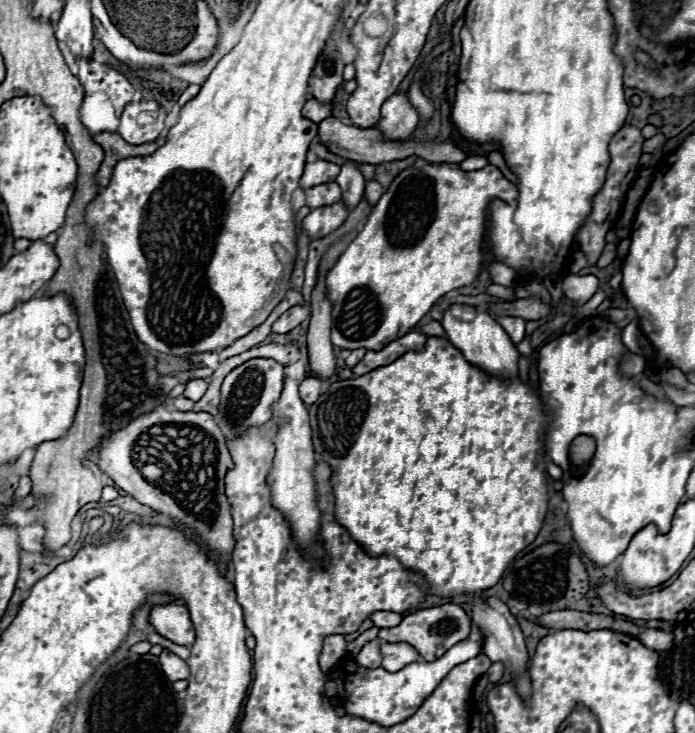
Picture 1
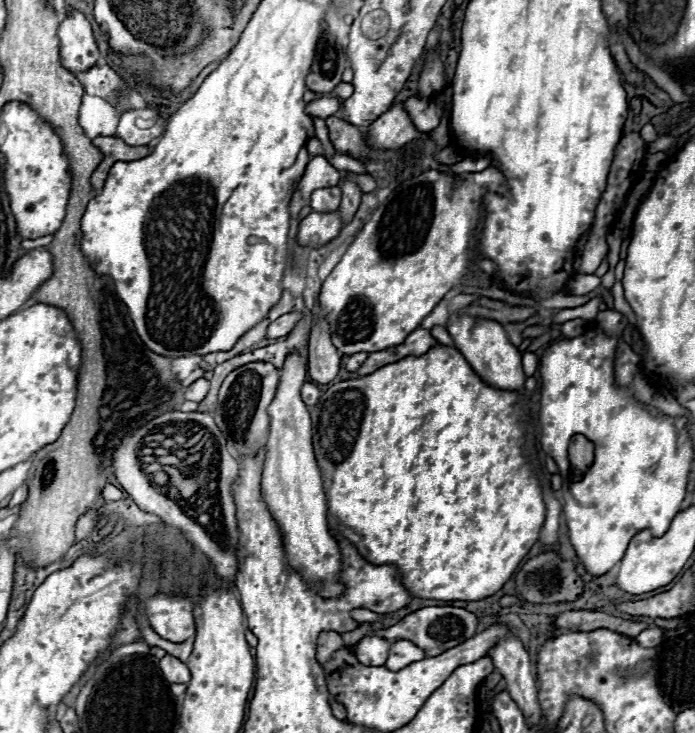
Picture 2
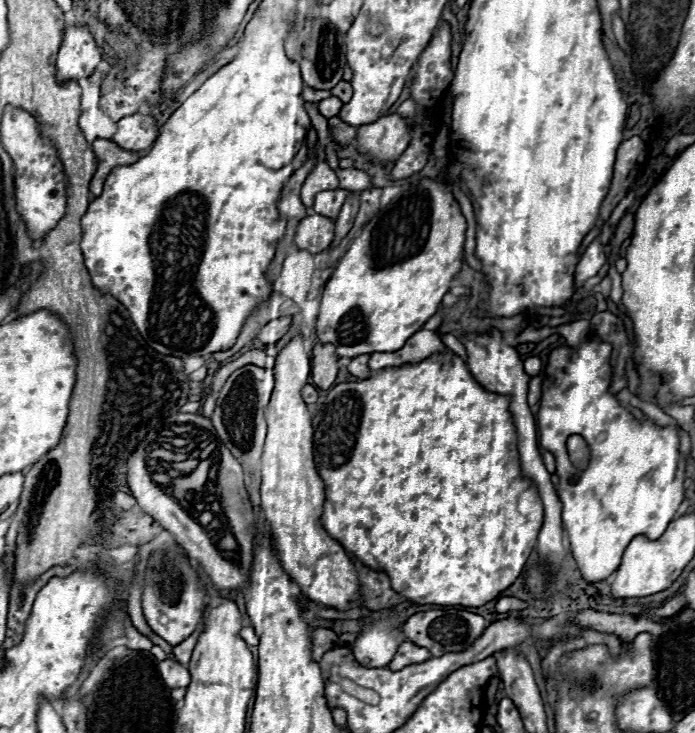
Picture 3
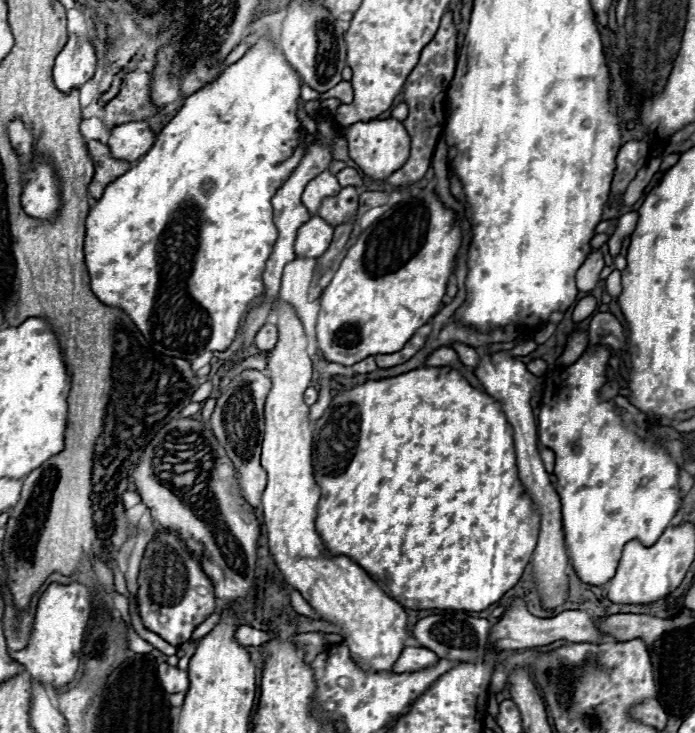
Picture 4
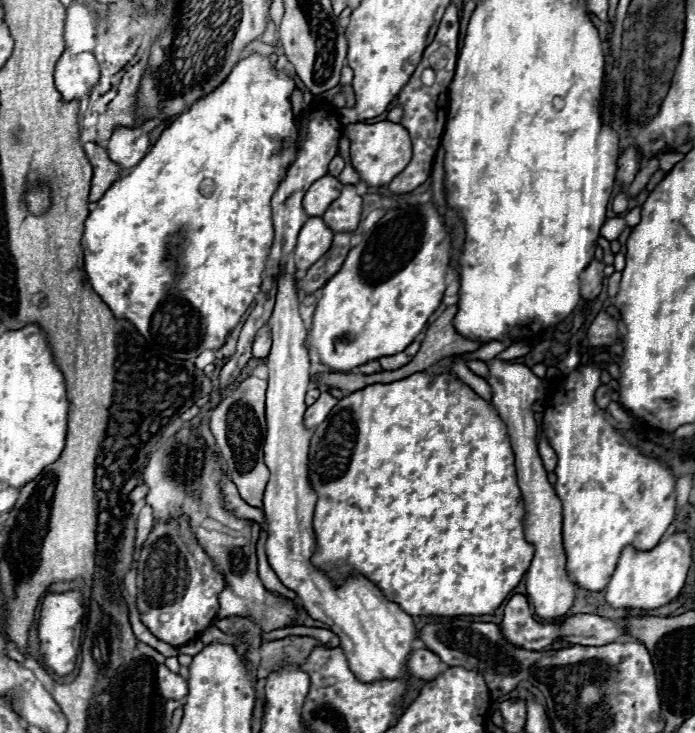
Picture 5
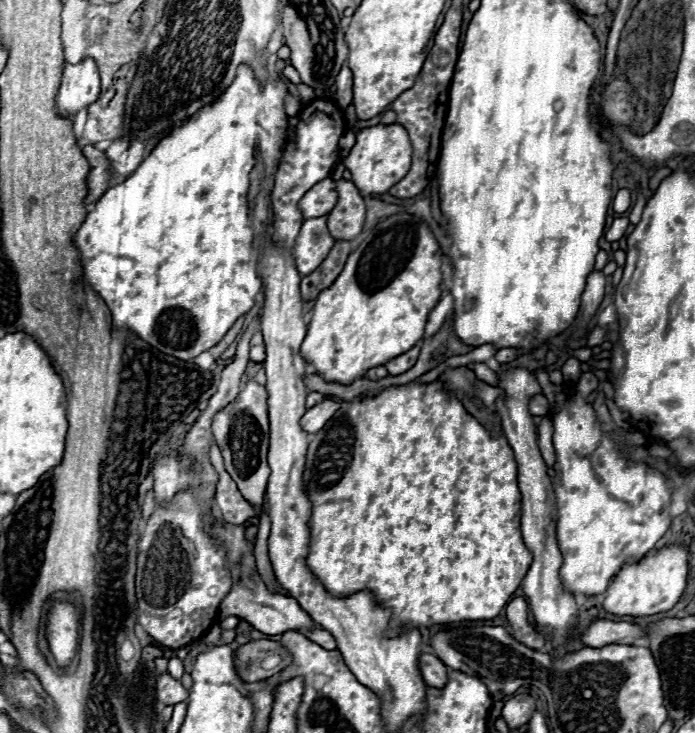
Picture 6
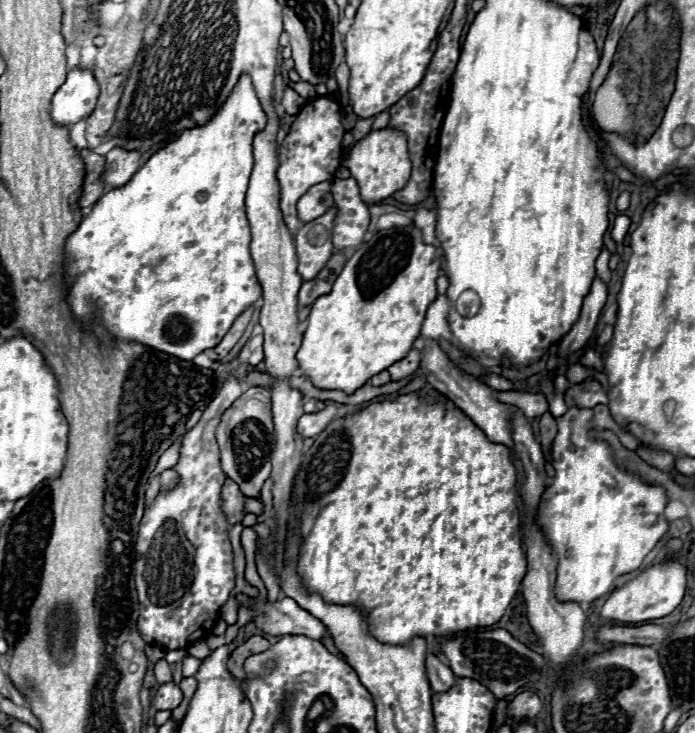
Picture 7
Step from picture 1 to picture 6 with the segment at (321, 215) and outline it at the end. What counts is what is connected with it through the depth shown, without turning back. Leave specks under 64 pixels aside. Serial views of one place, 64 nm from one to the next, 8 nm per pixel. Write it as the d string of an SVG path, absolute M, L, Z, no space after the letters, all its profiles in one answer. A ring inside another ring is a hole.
M328 216L304 220L294 244L294 258L302 276L312 274L328 256L334 246L334 238L328 232Z

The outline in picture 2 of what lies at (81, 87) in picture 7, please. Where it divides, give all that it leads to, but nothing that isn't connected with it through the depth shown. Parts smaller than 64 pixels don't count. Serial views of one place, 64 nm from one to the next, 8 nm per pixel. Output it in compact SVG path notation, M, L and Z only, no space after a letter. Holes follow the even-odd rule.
M76 10L68 14L68 18L60 24L58 36L60 36L60 62L66 70L74 74L86 72L98 62L100 52L92 36L90 22L86 20L84 14Z

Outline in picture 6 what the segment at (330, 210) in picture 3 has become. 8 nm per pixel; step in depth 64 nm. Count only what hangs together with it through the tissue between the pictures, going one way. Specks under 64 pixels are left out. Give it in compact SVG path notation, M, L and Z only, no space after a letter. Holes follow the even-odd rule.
M338 180L336 192L338 204L328 214L328 230L334 236L334 240L350 242L362 232L366 220L364 198L360 196L352 180Z

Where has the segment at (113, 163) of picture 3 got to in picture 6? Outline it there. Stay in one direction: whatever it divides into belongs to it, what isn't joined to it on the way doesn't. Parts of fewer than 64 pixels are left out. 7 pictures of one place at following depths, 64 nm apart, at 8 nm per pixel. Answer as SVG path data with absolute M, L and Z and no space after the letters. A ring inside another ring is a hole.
M84 146L82 148L86 160L90 162L90 174L88 174L88 196L84 198L84 204L96 202L106 190L110 182L110 164L104 152L96 150L94 146Z

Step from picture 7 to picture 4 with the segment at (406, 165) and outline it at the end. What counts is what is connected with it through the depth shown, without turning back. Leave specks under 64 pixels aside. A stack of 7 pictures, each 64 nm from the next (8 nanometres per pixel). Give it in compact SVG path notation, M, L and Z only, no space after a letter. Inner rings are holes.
M386 118L386 120L374 120L374 122L358 122L346 128L346 140L350 158L356 162L356 166L362 170L362 174L370 180L386 180L390 174L394 174L410 156L410 136L402 122Z

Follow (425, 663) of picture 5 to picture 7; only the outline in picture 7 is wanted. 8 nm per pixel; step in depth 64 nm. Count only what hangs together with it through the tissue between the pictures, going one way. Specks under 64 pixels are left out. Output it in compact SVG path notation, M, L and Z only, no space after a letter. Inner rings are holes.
M428 654L426 658L426 672L428 672L428 682L432 692L448 692L456 684L456 676L450 666L446 666L438 656Z

